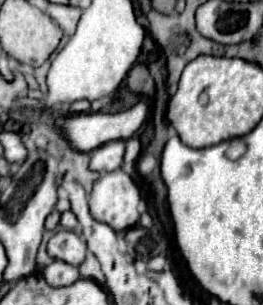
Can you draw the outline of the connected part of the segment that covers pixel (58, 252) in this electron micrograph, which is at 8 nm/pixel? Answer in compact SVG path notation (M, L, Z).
M58 230L46 246L48 256L52 256L54 260L62 260L68 262L72 266L78 266L84 262L86 256L86 244L70 230Z

